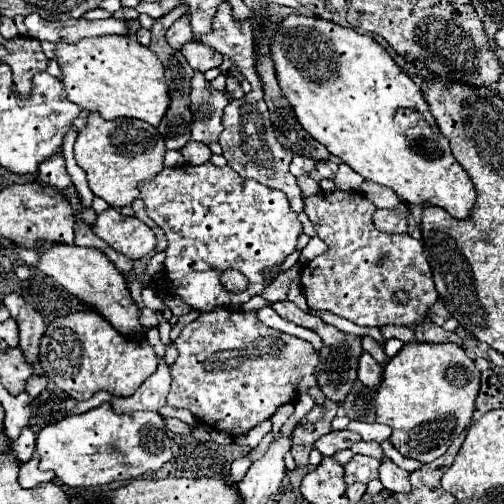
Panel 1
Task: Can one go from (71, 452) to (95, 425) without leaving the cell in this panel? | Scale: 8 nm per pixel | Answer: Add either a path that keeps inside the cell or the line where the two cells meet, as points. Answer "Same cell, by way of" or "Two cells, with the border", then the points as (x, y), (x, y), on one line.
Same cell, by way of (83, 442), (103, 439)

